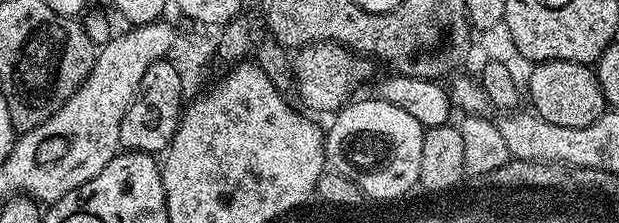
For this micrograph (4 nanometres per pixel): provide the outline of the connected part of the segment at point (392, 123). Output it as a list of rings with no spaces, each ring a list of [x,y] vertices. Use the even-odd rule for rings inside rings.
[[[372,96],[361,102],[348,102],[343,109],[335,112],[332,119],[332,127],[327,127],[324,139],[324,156],[327,165],[335,173],[354,180],[365,199],[377,198],[380,204],[410,194],[413,179],[420,178],[422,172],[422,140],[425,132],[425,127],[420,126],[410,112],[402,112],[402,108],[394,108],[394,104],[383,102],[379,96]]]

